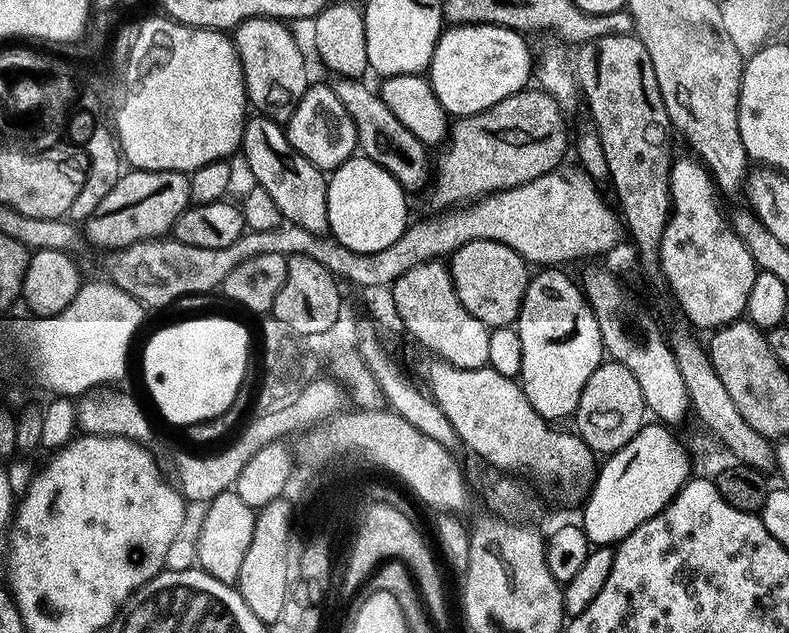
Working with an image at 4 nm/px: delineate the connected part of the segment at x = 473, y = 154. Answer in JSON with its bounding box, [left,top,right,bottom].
[432,90,570,210]

